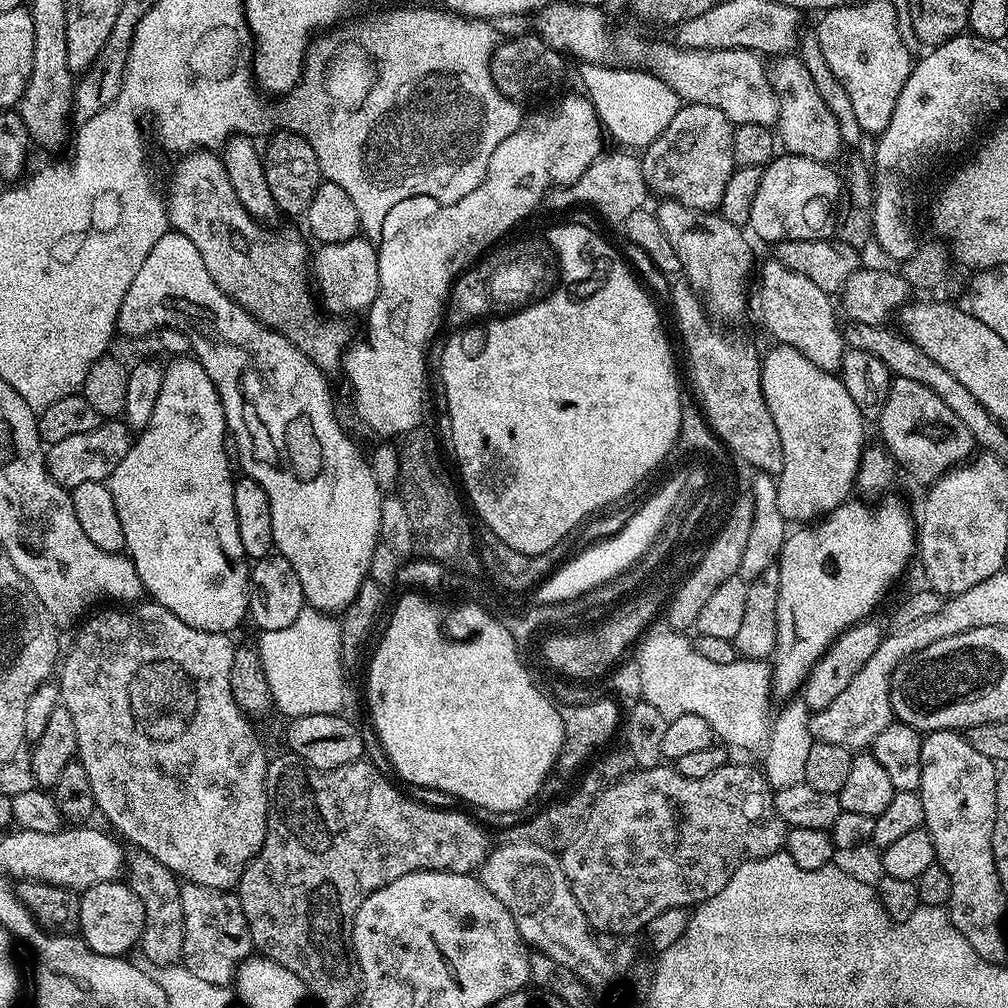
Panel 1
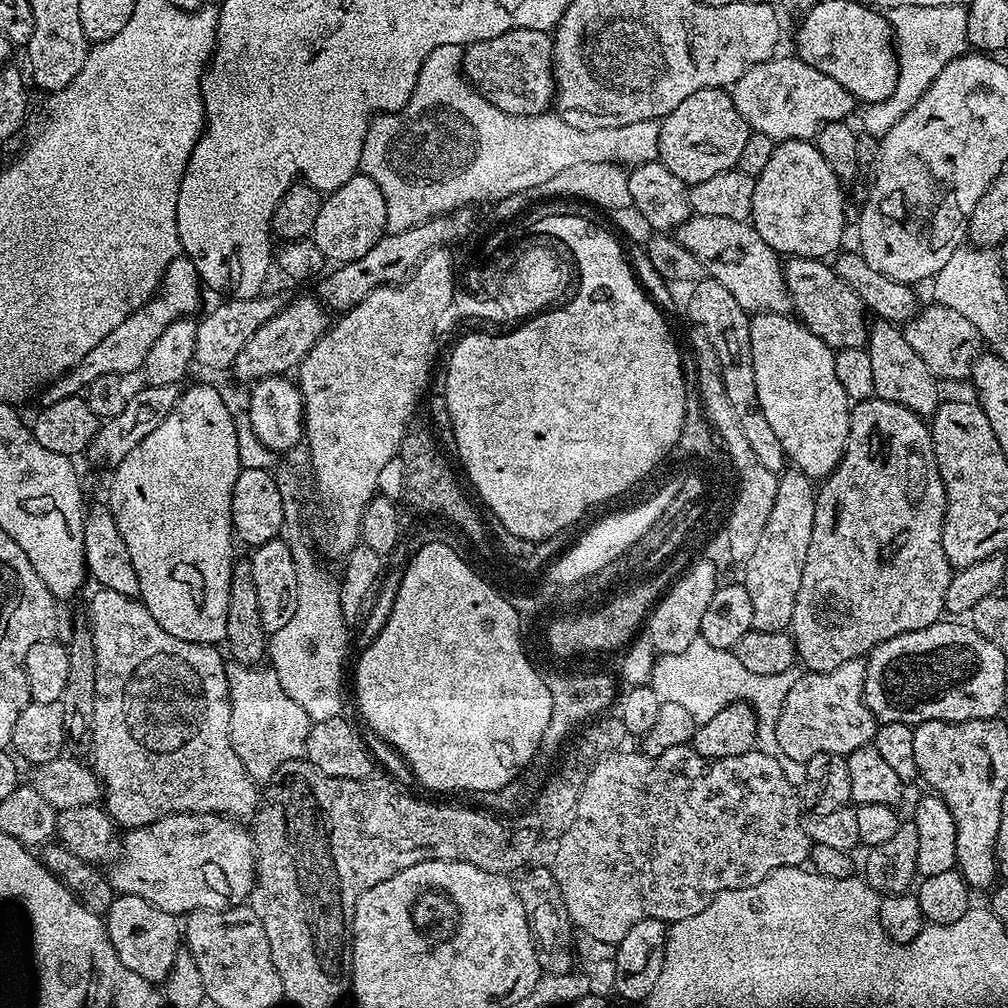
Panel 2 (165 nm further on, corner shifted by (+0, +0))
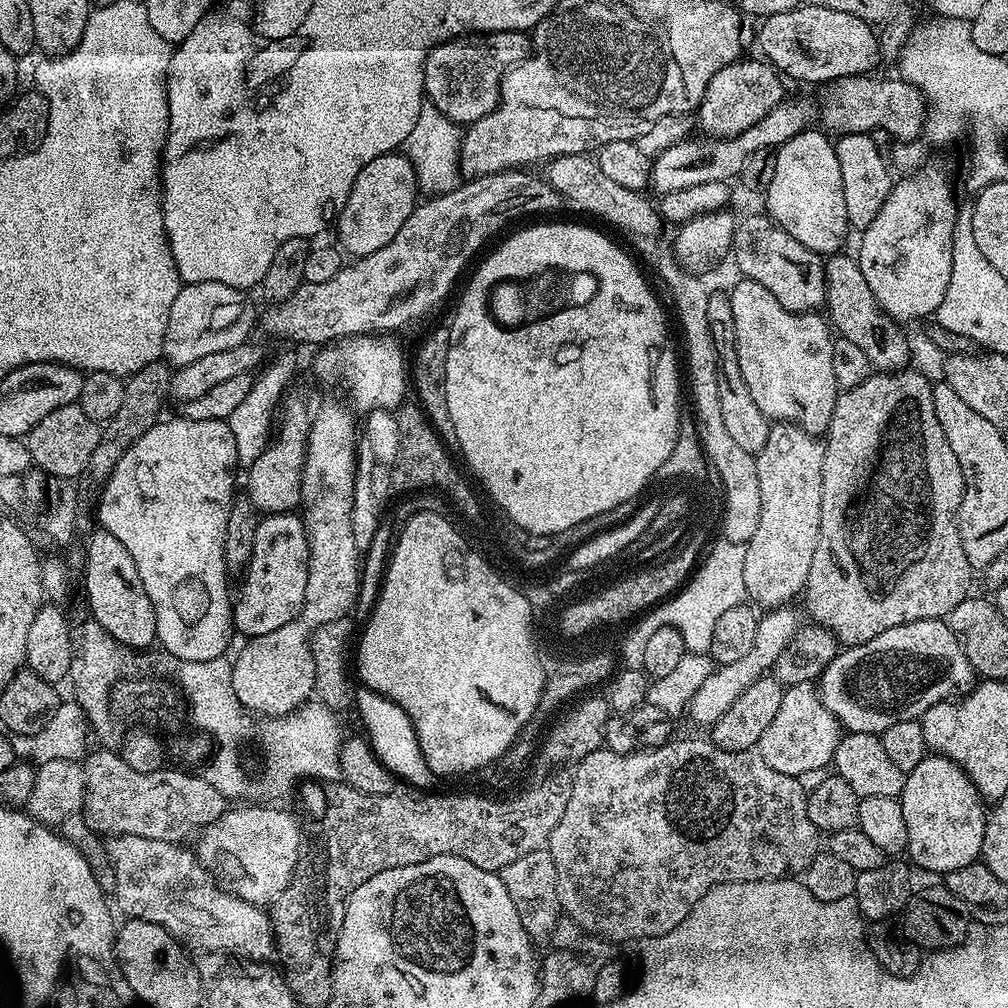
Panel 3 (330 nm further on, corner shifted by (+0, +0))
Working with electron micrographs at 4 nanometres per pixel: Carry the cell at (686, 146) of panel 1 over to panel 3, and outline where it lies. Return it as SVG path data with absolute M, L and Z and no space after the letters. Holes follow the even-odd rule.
M741 58L722 66L722 70L710 78L710 86L706 86L704 100L698 109L699 131L709 136L737 136L742 130L750 130L750 126L762 122L762 118L785 99L783 82L781 73L763 58Z

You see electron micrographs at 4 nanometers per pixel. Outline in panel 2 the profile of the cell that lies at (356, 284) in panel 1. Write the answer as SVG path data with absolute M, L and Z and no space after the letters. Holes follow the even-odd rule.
M315 295L300 296L283 305L266 326L258 326L258 331L246 346L242 346L242 354L232 364L231 375L240 380L255 382L265 380L267 376L284 376L288 371L299 369L306 354L324 336L330 327L329 313L322 307L321 301Z

